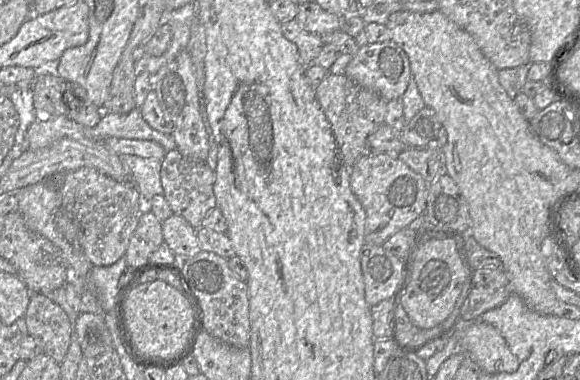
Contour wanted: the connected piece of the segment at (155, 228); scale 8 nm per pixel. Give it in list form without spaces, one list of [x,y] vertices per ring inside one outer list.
[[[144,206],[144,212],[124,255],[127,266],[134,267],[145,263],[163,242],[162,222]]]

